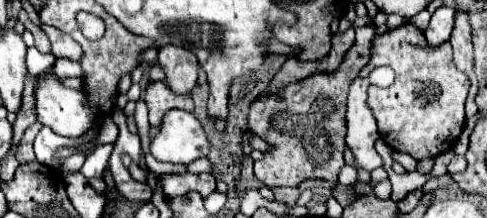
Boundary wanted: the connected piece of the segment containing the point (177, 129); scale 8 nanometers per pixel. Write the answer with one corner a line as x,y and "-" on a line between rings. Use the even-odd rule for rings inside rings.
172,109
164,115
148,151
156,161
178,165
204,157
208,153
208,141
194,113

